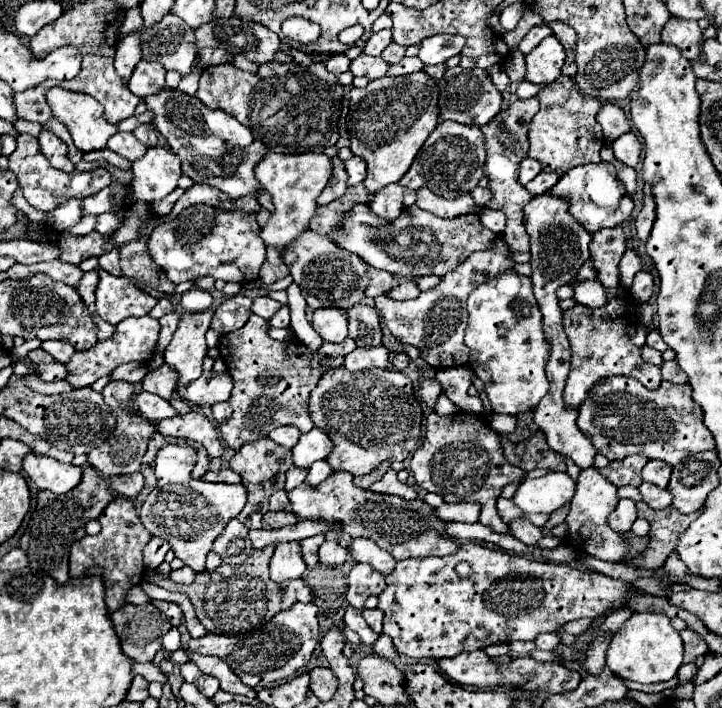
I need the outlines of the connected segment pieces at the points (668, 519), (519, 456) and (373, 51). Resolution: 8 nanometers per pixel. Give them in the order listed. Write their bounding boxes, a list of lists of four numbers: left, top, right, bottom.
[[635,502,703,570],[501,410,565,472],[363,30,391,56]]

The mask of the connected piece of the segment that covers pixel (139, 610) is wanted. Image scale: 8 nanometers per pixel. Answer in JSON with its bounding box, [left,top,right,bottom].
[111,602,171,662]

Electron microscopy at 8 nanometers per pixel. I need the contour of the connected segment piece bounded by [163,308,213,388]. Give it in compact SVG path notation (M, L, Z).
M211 308L203 312L187 312L181 316L177 332L163 354L165 362L179 374L177 388L197 380L203 372L201 362L207 354L205 332L209 330L211 318L213 318Z

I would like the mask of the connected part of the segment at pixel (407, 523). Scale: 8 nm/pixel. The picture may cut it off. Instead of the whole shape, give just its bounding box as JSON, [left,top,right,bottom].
[287,472,457,560]

